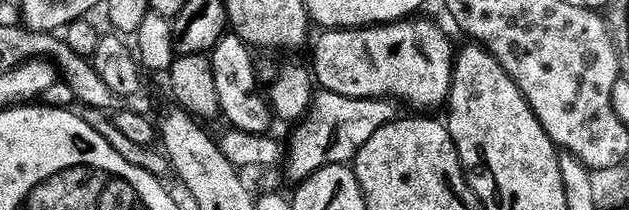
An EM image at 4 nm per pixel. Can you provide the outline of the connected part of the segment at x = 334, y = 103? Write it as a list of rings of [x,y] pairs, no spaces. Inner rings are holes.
[[[323,91],[317,92],[312,99],[312,107],[303,121],[295,126],[292,142],[286,145],[286,165],[288,177],[295,183],[303,183],[309,177],[325,169],[328,165],[348,165],[355,162],[358,151],[382,127],[397,120],[397,106],[391,100],[371,97],[354,99]],[[393,105],[393,106],[392,106]]]

